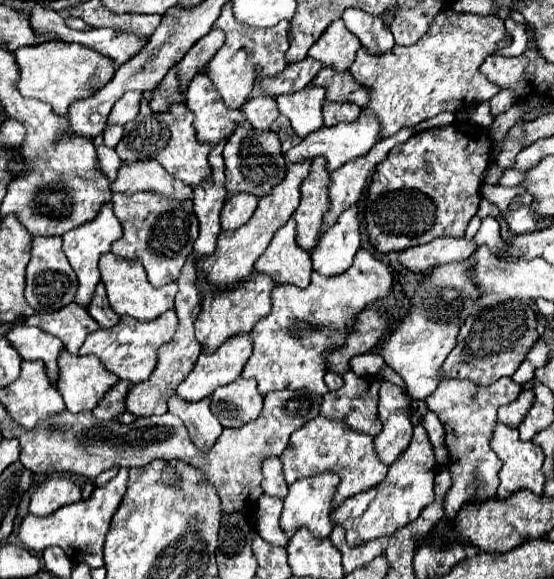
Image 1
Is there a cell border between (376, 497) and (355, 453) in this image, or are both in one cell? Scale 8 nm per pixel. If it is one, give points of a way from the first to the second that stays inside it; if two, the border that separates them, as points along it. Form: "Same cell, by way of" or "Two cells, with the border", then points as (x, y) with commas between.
Two cells, with the border (333, 510), (336, 510), (348, 497), (353, 497), (381, 483), (388, 474), (389, 466)

